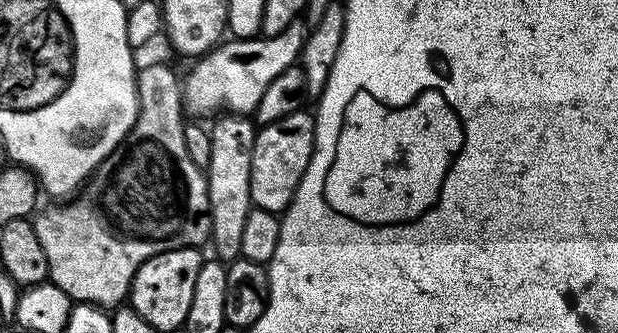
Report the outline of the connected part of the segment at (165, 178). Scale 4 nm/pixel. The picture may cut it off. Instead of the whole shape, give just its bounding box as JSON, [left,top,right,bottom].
[34,63,212,309]

